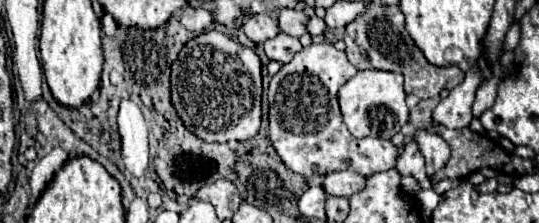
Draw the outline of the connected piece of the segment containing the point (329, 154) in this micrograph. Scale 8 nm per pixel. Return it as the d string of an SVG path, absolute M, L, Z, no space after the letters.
M330 42L310 44L302 48L282 70L272 76L268 86L270 102L270 136L282 162L296 174L330 174L352 170L362 176L372 176L394 168L398 148L390 140L354 138L342 122L338 106L338 90L358 70L346 60L346 54Z

